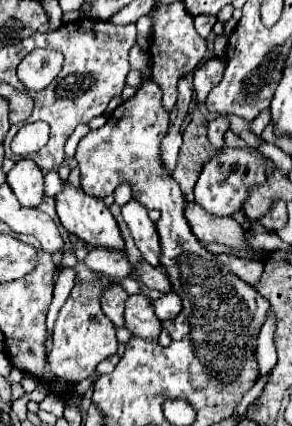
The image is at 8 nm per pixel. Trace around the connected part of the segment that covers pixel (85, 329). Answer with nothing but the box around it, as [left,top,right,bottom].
[48,281,118,383]

